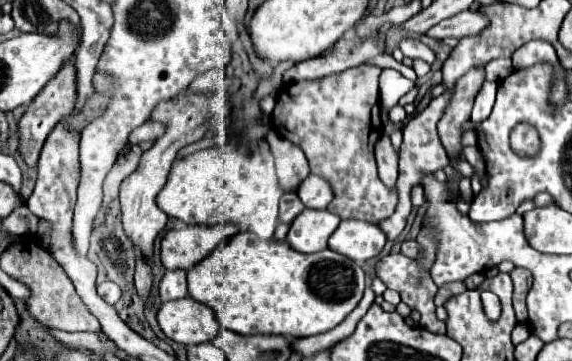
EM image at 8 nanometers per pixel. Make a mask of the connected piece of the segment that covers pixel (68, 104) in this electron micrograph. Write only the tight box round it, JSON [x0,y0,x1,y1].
[19,56,77,166]

